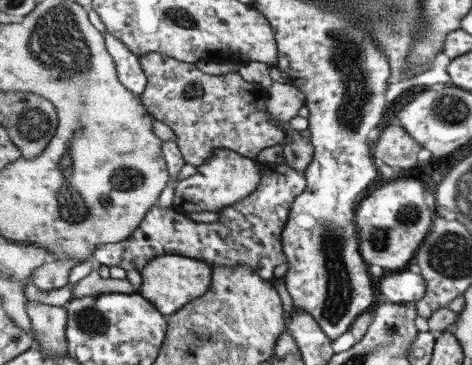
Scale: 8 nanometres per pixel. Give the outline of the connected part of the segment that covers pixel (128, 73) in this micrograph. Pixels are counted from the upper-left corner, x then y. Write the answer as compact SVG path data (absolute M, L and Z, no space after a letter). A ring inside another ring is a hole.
M107 31L102 33L104 47L110 55L118 81L134 95L139 95L145 88L145 75L141 70L138 56L132 54L124 44L116 40Z

